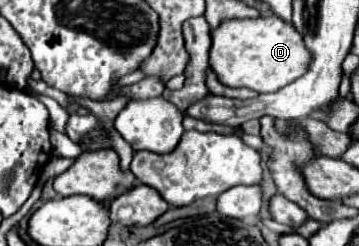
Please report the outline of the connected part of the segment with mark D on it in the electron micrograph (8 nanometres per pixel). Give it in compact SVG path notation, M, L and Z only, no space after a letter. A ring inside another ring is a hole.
M258 16L252 20L228 20L212 30L210 66L220 82L238 88L246 86L256 92L276 92L288 86L308 70L312 62L310 50L304 46L302 34L278 16Z

